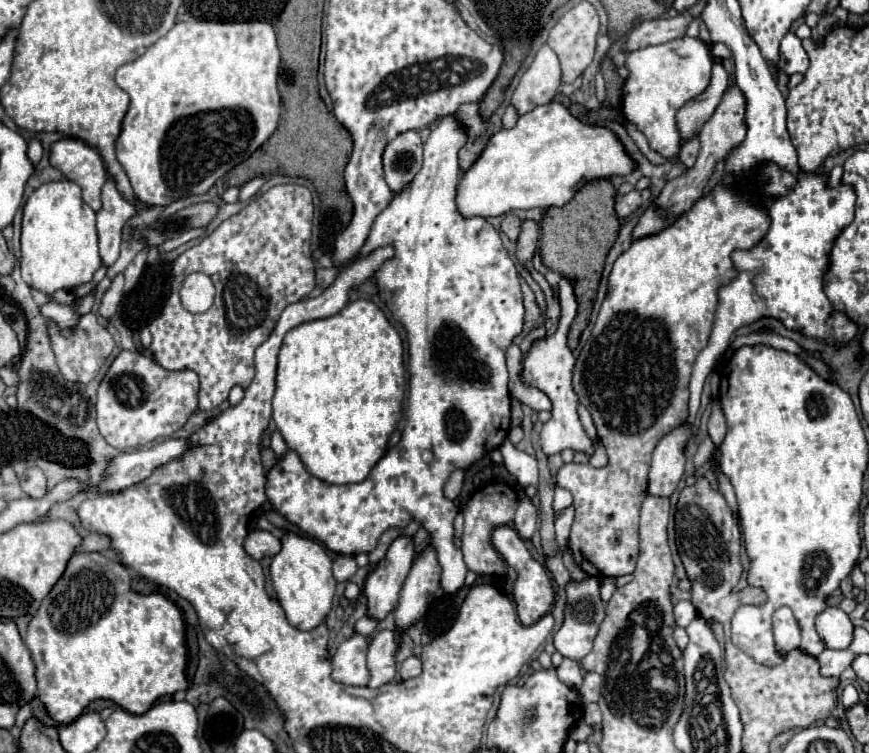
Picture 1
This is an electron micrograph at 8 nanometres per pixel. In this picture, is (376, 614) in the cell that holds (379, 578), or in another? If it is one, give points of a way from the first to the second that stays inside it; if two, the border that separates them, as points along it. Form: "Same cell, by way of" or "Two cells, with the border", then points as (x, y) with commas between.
Same cell, by way of (384, 596)

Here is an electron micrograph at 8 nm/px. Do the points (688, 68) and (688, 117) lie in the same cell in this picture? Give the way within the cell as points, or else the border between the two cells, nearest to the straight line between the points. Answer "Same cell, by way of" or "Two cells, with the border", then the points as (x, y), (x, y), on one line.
Two cells, with the border (682, 139), (677, 126), (676, 115), (687, 102), (690, 102), (707, 89), (711, 81), (712, 67), (715, 60)

